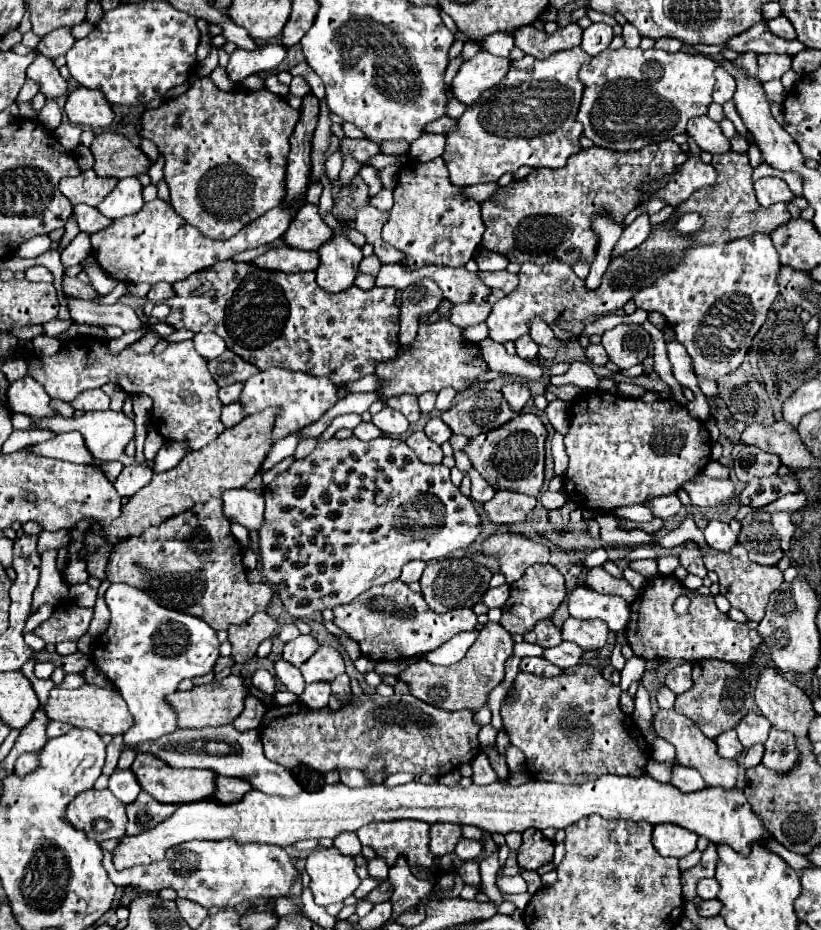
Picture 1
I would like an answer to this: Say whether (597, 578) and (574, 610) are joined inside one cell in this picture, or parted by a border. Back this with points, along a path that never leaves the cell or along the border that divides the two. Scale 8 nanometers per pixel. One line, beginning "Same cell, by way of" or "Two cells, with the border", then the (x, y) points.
Two cells, with the border (584, 583), (587, 588), (592, 588), (595, 592), (606, 595), (621, 596), (621, 598), (623, 598), (623, 600), (626, 600), (630, 605)

